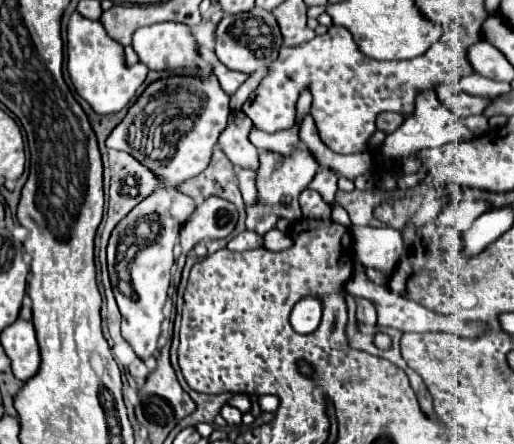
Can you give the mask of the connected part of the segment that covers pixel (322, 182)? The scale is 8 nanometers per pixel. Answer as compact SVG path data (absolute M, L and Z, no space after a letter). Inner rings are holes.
M321 168L321 172L315 176L315 180L313 180L307 188L319 192L319 194L323 196L323 200L325 200L327 204L331 204L331 202L335 200L335 192L337 192L337 178L339 178L339 176L337 176L333 170Z

